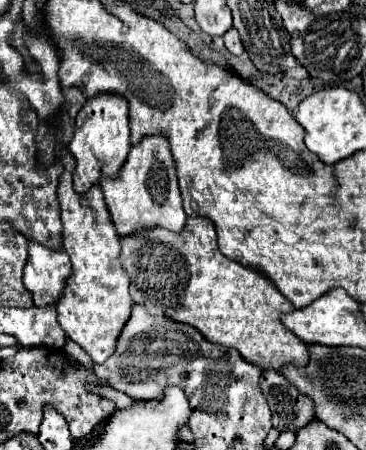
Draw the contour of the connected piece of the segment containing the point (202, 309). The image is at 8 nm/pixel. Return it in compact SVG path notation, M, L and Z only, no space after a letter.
M189 218L181 234L153 228L131 238L121 238L121 264L131 278L129 290L133 302L145 306L151 314L161 314L175 322L195 326L209 342L235 348L243 360L259 366L261 370L279 372L285 364L297 368L307 366L309 346L281 324L281 314L291 312L293 304L263 274L223 256L217 248L215 226L207 218Z

